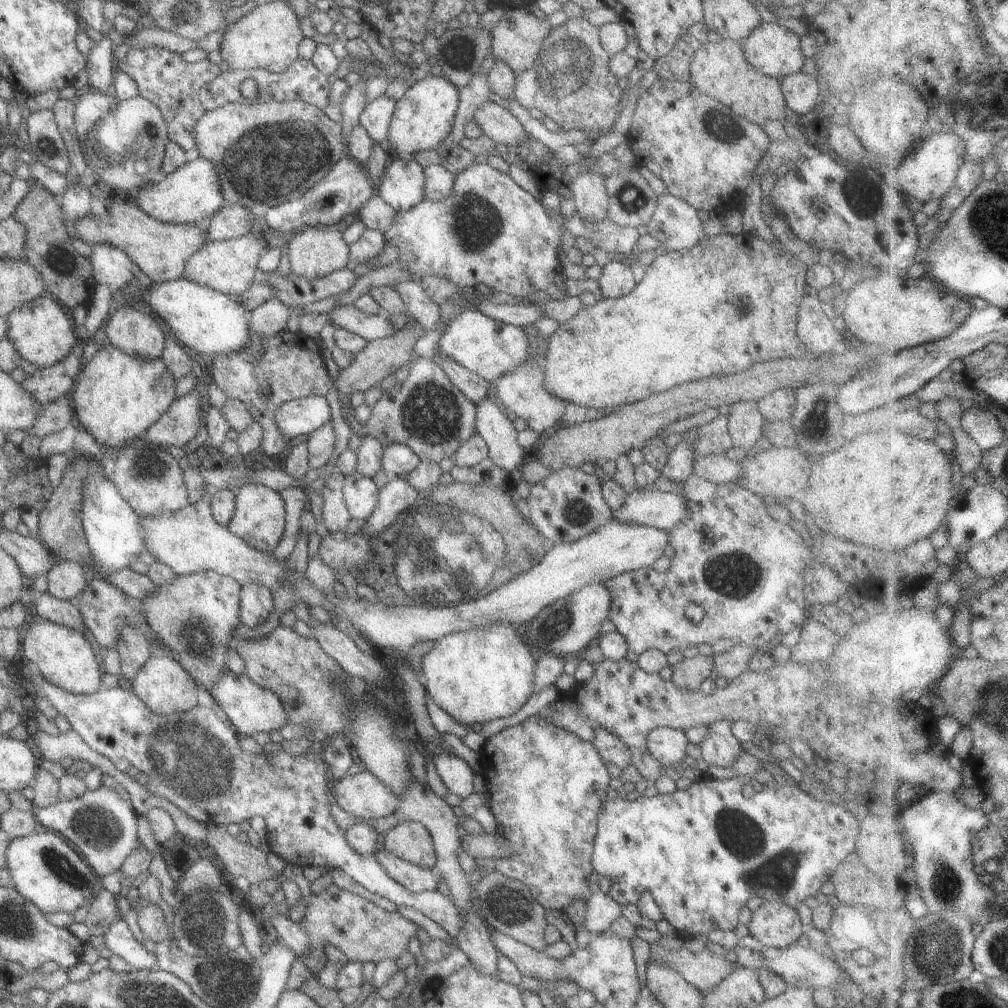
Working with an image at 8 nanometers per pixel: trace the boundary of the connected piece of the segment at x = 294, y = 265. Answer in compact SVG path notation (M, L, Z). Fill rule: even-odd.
M341 226L308 227L284 239L284 244L288 250L289 272L301 276L304 281L315 280L346 267L349 258L348 245L342 240Z

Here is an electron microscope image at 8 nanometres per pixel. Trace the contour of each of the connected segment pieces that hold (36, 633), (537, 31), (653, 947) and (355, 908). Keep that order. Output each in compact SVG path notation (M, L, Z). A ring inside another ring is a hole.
M47 620L25 626L27 630L20 644L21 656L36 664L37 670L47 682L59 686L61 690L79 695L92 694L102 688L102 674L93 655L93 648L84 638L83 632Z
M514 6L512 9L503 10L501 20L490 32L491 57L503 62L513 74L526 71L533 64L539 50L542 48L545 36L551 32L552 26L547 19L540 19L532 13L526 13L521 8Z
M660 943L649 944L647 960L669 966L701 993L713 990L735 968L725 952L712 954L707 949L690 952L684 947L667 950Z
M335 885L319 890L316 895L311 895L309 903L305 906L303 918L297 926L307 934L307 952L301 954L301 960L316 976L328 961L324 960L325 946L332 946L339 950L349 962L359 961L377 964L381 960L397 959L407 951L408 942L415 936L418 927L413 922L406 920L397 912L387 912L375 906L353 892L343 890Z

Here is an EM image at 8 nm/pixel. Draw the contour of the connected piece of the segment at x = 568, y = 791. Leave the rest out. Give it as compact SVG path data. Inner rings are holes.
M528 717L521 724L511 726L509 728L503 728L501 732L497 732L495 736L488 738L483 746L480 748L479 753L483 753L483 756L487 756L487 768L491 768L491 779L486 781L487 787L487 806L490 808L493 820L502 827L503 836L511 844L511 854L507 858L493 858L493 860L474 860L476 868L482 874L487 872L499 872L506 878L519 880L524 886L527 886L531 896L535 898L536 903L543 909L564 911L567 904L571 903L571 900L583 900L587 899L589 894L589 888L587 888L587 876L593 873L591 870L591 864L589 864L589 858L591 857L592 843L596 832L596 817L598 811L604 805L605 795L608 789L609 772L601 762L595 748L590 742L583 742L570 734L567 730L554 726L551 722L543 720L543 718Z

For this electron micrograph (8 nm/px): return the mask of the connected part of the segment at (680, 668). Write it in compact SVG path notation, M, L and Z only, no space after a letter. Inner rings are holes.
M698 653L694 657L684 657L681 661L669 665L670 682L676 688L683 688L683 690L698 690L699 684L709 677L713 668L712 664L713 655L703 656Z

